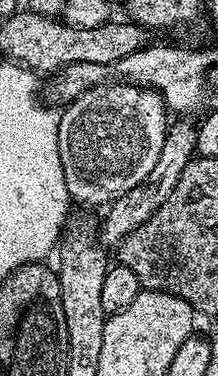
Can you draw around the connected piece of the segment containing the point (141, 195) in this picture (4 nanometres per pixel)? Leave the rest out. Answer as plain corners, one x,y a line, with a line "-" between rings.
188,122
180,123
184,124
173,123
169,127
168,137
164,139
162,146
162,154
158,154
158,162
154,162
154,170
150,170
148,177
138,186
134,186
134,190
122,194
122,198
113,200
107,205
105,212
108,213
105,214
104,221
100,224
100,232
98,231
98,240
101,245
120,245
131,232
138,230
138,226
146,223
163,206
166,198
170,198
170,194
174,194
178,186
178,178
182,178
182,170
186,170
188,163
197,155
197,129
188,125

